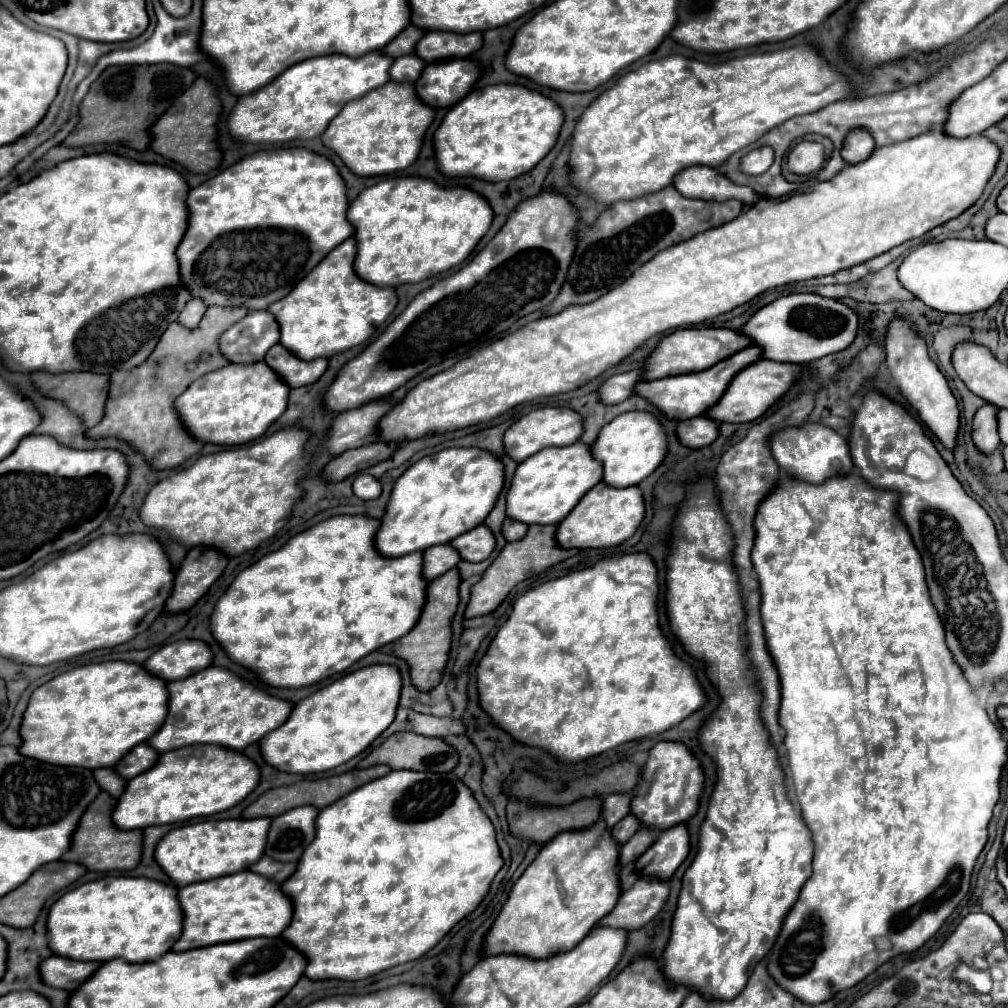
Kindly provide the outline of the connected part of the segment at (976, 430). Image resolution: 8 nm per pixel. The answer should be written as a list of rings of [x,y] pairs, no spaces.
[[[984,404],[974,414],[972,440],[974,440],[976,448],[984,454],[990,454],[992,450],[996,450],[1000,446],[996,414],[998,414],[998,408],[994,404]]]

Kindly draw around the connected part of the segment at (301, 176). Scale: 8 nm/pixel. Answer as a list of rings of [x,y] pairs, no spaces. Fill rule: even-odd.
[[[278,148],[278,150],[260,150],[250,156],[244,156],[236,164],[228,166],[226,170],[218,172],[214,178],[202,182],[200,186],[192,188],[188,194],[188,210],[190,210],[190,220],[188,220],[188,230],[184,234],[184,240],[180,242],[178,248],[178,260],[182,268],[182,284],[192,290],[194,298],[204,298],[208,306],[246,306],[248,310],[264,310],[272,302],[284,298],[314,266],[318,266],[328,252],[332,252],[338,244],[348,240],[354,234],[354,226],[348,222],[346,212],[348,212],[348,196],[346,196],[346,182],[340,176],[336,164],[320,156],[308,148]]]

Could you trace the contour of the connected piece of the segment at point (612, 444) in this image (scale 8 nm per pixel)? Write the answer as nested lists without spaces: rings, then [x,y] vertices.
[[[626,412],[600,430],[598,442],[592,444],[592,452],[604,464],[604,480],[614,488],[626,488],[640,484],[664,462],[668,454],[668,438],[662,422],[654,414]]]

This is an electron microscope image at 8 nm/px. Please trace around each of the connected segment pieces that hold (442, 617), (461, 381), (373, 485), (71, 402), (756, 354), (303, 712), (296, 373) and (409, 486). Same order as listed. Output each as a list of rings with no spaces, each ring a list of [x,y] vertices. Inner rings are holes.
[[[458,568],[448,570],[446,574],[434,578],[434,582],[428,584],[428,598],[426,598],[418,624],[406,636],[392,642],[388,648],[392,654],[404,658],[410,664],[412,684],[418,686],[420,690],[430,690],[430,688],[438,686],[444,676],[444,668],[448,664],[448,654],[450,654],[450,646],[452,646],[450,624],[452,624],[452,618],[454,618],[458,602],[460,602],[460,594],[458,594],[460,580],[462,578],[460,578]]]
[[[938,128],[904,142],[876,148],[866,162],[848,164],[832,180],[818,182],[802,194],[792,194],[790,198],[760,198],[748,212],[743,212],[732,222],[662,250],[602,298],[588,304],[568,306],[554,316],[542,316],[540,320],[480,348],[476,354],[462,358],[452,368],[422,380],[390,410],[390,414],[386,412],[382,416],[378,422],[378,442],[402,444],[454,432],[490,422],[522,402],[576,390],[620,364],[656,334],[688,324],[700,324],[706,318],[714,318],[746,304],[770,288],[834,274],[884,254],[906,240],[920,238],[928,230],[960,216],[980,198],[998,160],[1000,148],[990,138],[982,134],[954,138]]]
[[[364,472],[354,478],[352,488],[354,488],[354,494],[356,494],[358,498],[362,498],[362,500],[374,500],[374,498],[378,498],[380,492],[382,492],[380,482],[378,482],[374,476],[364,474]]]
[[[38,370],[38,372],[32,374],[32,382],[44,394],[62,400],[70,410],[74,410],[84,420],[86,428],[96,426],[102,420],[102,416],[106,414],[106,400],[108,400],[108,394],[110,394],[110,376],[108,374],[94,374],[94,372],[50,374],[50,372]]]
[[[748,346],[746,350],[740,350],[732,358],[726,358],[726,360],[714,364],[708,370],[692,372],[692,374],[668,376],[668,378],[660,378],[660,380],[650,380],[650,382],[646,382],[646,386],[642,386],[642,394],[640,396],[648,398],[668,418],[674,418],[674,420],[688,420],[688,418],[694,418],[694,416],[702,416],[718,402],[718,398],[722,398],[722,394],[728,390],[732,378],[740,370],[744,370],[746,366],[750,366],[750,364],[754,364],[758,360],[762,360],[762,348],[760,346]]]
[[[372,664],[354,670],[294,706],[290,718],[260,742],[268,764],[284,772],[324,772],[366,750],[396,718],[402,674],[390,664]]]
[[[282,344],[272,346],[268,350],[268,354],[266,354],[264,360],[292,388],[298,388],[298,386],[316,382],[322,376],[322,372],[326,370],[326,366],[328,366],[328,360],[326,358],[316,358],[316,360],[310,360],[308,362],[308,360],[298,358],[294,352],[290,352],[288,348],[284,348]]]
[[[446,448],[412,464],[394,484],[382,526],[376,534],[376,548],[386,556],[402,556],[426,550],[434,544],[448,544],[456,536],[480,526],[504,488],[502,460],[482,448]]]

